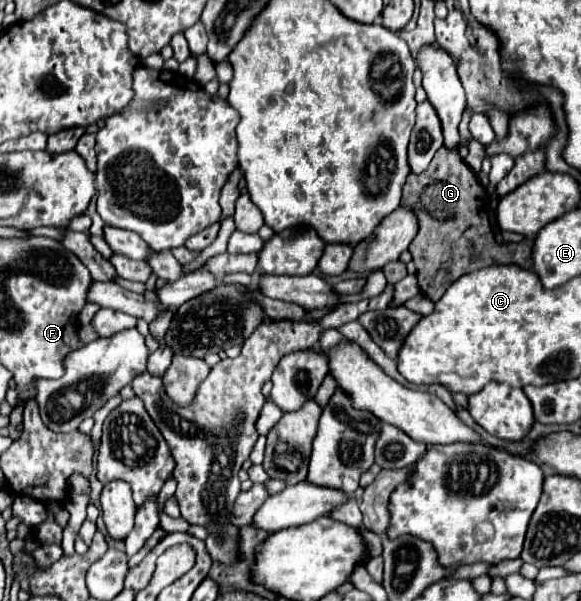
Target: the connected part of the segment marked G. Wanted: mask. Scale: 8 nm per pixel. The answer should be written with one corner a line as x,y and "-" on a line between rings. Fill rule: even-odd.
438,149
428,173
408,175
400,203
410,207
418,219
418,233
410,243
410,253
416,263
418,285
426,297
438,301
460,275
492,263
532,263
532,243
496,243
488,219
488,193
458,155
458,149

